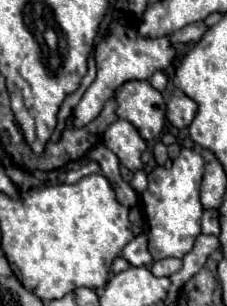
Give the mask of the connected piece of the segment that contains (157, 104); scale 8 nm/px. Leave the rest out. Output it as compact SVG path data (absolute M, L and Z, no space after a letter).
M146 80L126 82L116 92L116 114L122 120L128 120L138 134L150 142L154 140L166 120L166 104L158 90L150 86Z

